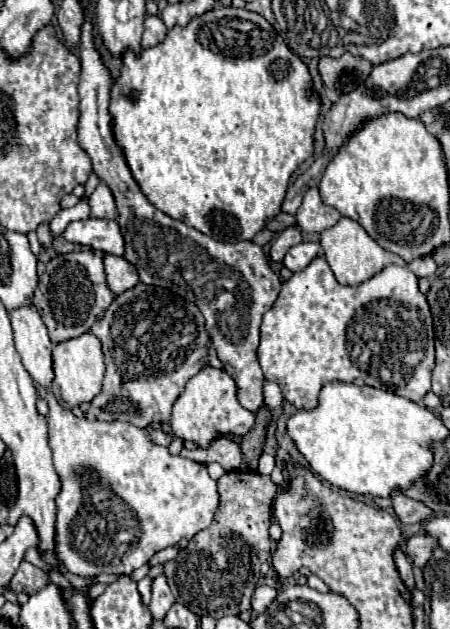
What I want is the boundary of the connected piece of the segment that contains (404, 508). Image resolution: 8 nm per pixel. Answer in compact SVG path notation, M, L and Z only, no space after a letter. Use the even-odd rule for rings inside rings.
M404 493L392 495L392 505L394 505L394 511L396 511L398 519L404 525L420 523L420 521L430 519L434 515L434 511L430 507L424 507L424 503L416 501L416 499L408 499Z

